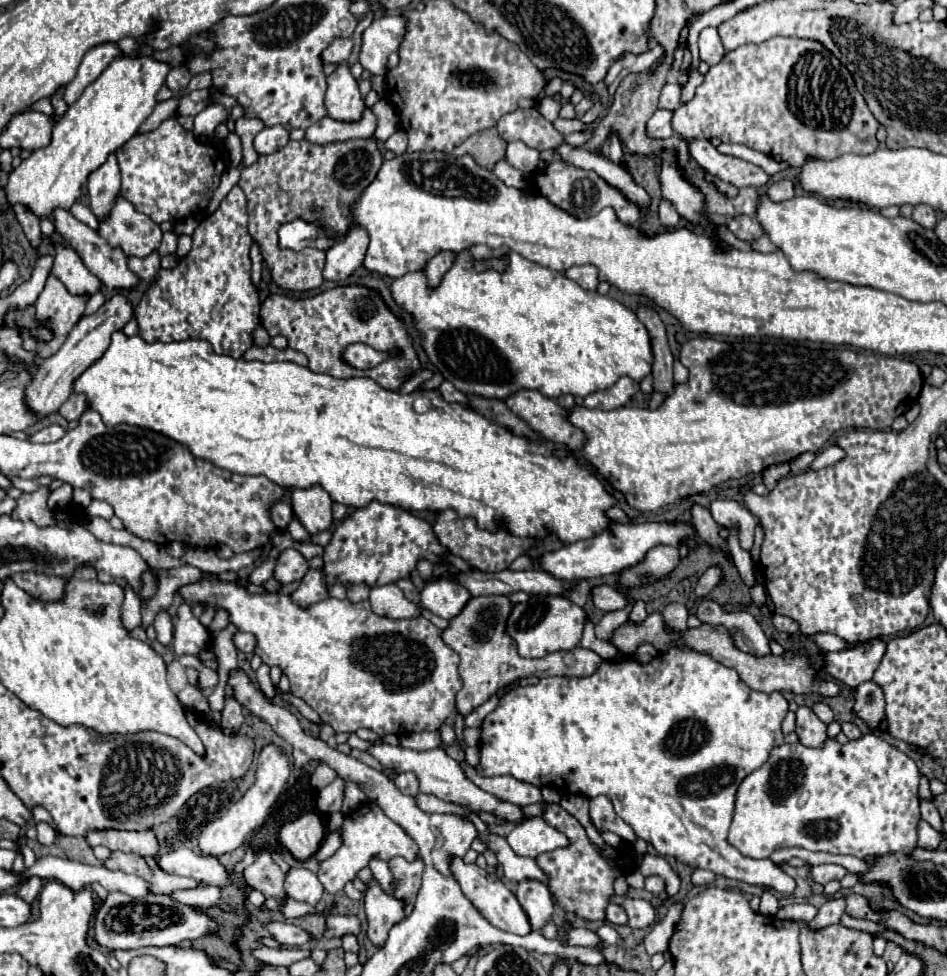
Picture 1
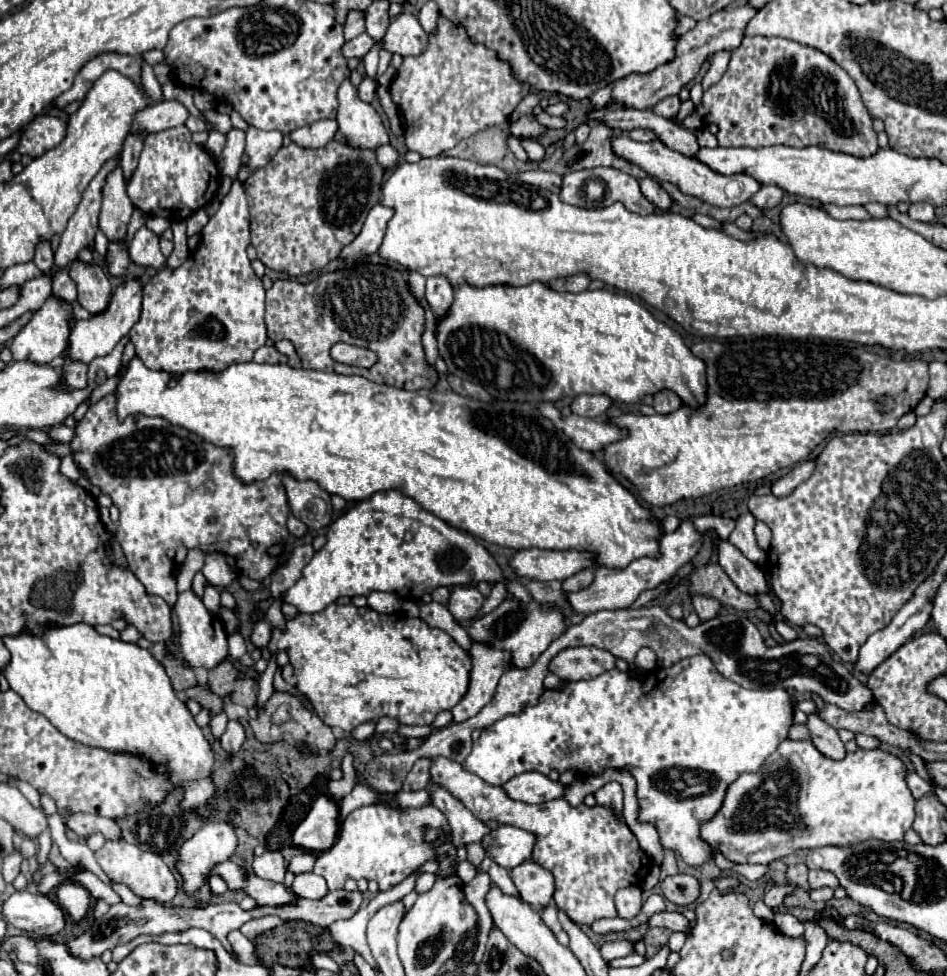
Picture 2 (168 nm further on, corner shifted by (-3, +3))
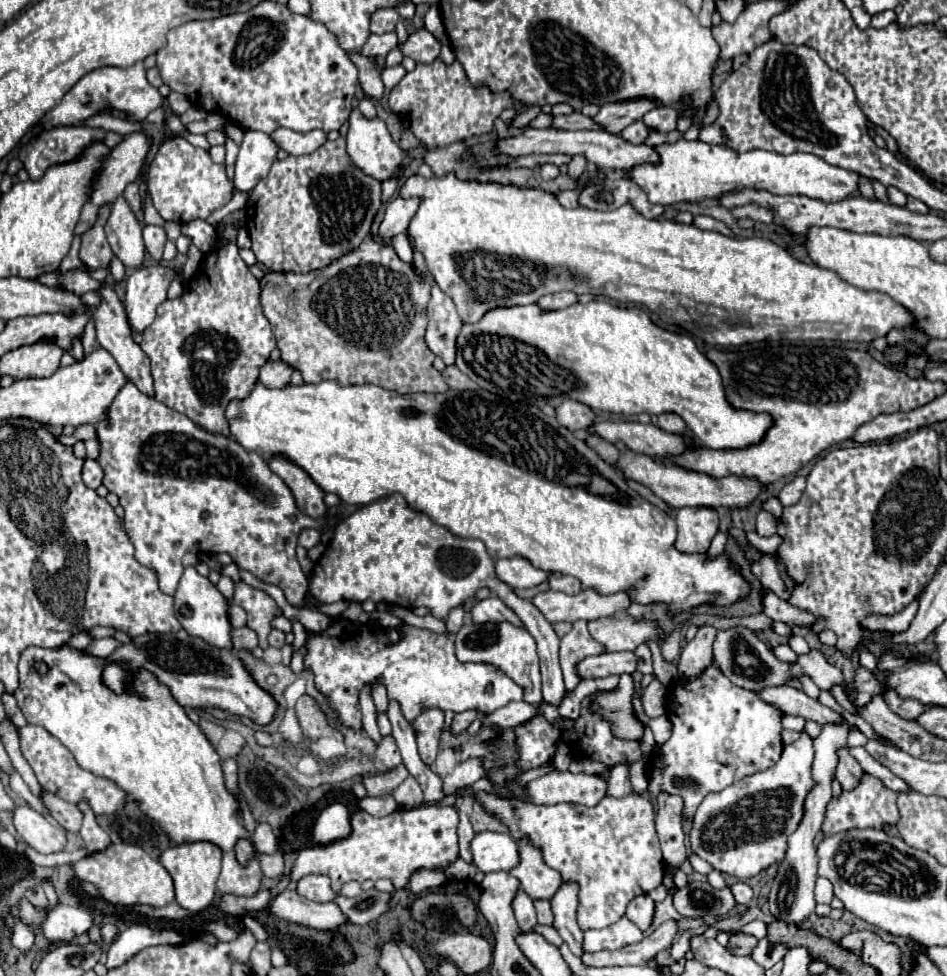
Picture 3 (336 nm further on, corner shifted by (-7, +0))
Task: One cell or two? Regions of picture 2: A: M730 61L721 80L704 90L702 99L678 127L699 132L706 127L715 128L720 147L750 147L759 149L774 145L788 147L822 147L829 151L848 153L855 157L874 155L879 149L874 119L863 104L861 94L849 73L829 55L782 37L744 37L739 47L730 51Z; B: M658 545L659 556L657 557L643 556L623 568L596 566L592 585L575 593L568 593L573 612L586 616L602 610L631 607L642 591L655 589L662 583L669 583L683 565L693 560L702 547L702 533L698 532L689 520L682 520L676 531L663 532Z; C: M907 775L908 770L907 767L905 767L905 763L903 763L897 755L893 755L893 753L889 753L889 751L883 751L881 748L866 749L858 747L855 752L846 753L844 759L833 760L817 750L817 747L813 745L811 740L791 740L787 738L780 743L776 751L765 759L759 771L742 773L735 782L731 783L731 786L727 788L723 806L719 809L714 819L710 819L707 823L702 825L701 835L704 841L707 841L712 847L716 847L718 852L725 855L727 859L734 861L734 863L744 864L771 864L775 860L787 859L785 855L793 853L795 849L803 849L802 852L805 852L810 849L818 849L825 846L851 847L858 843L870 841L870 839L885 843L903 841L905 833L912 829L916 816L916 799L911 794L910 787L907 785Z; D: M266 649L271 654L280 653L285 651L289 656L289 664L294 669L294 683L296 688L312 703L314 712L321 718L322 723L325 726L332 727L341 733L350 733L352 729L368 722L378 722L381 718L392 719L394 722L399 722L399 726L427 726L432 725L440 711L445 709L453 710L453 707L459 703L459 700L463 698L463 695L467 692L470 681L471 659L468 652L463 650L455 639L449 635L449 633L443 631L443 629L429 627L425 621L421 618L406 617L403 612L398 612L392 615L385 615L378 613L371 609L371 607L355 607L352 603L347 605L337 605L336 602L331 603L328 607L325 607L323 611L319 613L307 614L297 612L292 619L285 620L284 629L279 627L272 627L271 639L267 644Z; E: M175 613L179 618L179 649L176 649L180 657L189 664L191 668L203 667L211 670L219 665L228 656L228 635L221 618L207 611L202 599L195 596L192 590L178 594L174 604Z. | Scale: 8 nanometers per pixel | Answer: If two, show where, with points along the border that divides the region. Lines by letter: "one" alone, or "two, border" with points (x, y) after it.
A: one
B: one
C: one
D: one
E: one

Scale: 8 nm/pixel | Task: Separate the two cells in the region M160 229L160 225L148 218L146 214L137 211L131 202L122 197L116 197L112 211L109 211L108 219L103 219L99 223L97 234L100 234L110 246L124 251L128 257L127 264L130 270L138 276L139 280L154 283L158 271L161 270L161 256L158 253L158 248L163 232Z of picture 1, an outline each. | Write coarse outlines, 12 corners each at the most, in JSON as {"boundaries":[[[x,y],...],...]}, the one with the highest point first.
{"boundaries":[[[116,197],[97,234],[126,257],[158,251],[160,225]],[[158,251],[148,257],[128,257],[127,264],[139,280],[154,283],[161,270]]]}

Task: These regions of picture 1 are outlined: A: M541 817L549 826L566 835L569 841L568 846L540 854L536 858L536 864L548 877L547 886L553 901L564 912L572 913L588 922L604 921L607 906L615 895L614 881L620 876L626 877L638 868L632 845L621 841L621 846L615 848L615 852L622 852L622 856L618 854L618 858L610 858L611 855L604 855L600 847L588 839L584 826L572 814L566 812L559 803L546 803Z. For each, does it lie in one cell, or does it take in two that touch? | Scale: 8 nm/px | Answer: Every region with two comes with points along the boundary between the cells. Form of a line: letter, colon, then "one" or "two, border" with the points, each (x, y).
A: one

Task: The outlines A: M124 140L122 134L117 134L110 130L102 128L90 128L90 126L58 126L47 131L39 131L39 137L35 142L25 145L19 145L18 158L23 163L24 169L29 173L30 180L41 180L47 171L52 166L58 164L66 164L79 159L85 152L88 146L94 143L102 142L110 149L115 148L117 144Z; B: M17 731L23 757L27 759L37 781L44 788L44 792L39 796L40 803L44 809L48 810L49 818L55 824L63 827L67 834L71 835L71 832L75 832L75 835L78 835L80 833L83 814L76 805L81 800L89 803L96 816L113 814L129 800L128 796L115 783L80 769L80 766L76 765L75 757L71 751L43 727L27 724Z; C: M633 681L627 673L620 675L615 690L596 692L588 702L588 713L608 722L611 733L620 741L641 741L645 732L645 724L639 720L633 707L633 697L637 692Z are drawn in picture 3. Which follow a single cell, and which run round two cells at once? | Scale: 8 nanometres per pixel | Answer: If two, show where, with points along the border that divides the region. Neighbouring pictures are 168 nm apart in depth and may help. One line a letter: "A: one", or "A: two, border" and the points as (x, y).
A: one
B: two, border (44, 790), (50, 790), (75, 805)
C: one

